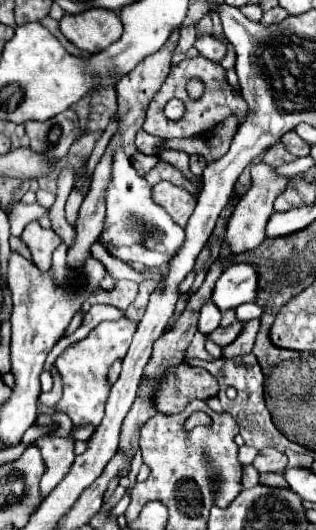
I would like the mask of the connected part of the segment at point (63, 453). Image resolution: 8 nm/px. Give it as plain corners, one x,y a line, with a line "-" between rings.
44,435
36,439
34,443
22,443
18,445
18,451
22,453
26,447
38,447
42,453
42,459
46,463
46,471
40,479
40,497
46,499
50,495
50,489
62,481
62,475
70,471
70,465
74,463
74,439
72,437
60,438

